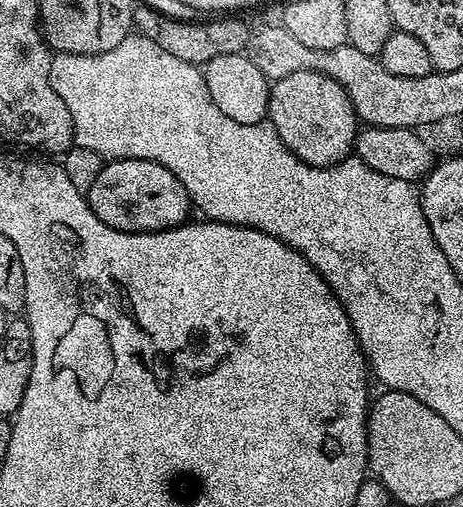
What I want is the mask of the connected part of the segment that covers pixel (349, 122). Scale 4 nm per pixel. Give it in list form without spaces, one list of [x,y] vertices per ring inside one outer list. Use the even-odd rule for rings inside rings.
[[[297,72],[273,81],[268,123],[298,160],[317,168],[337,164],[351,155],[354,137],[360,131],[358,115],[346,91],[338,82],[319,72]]]

